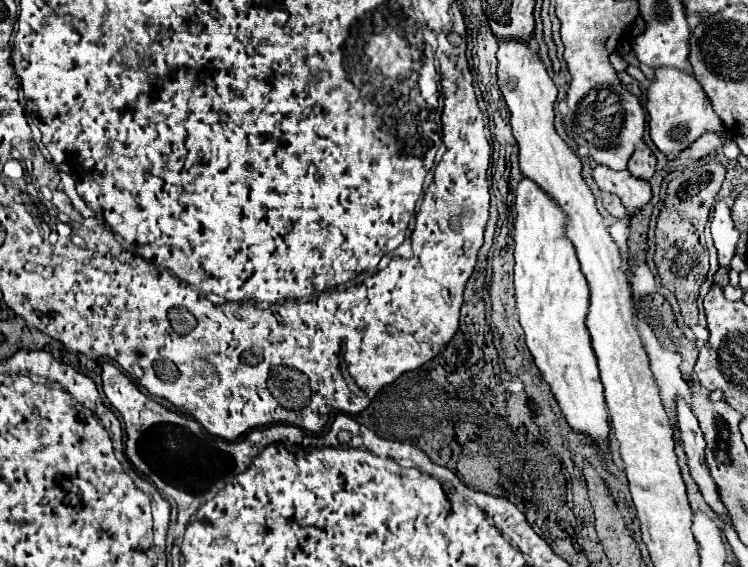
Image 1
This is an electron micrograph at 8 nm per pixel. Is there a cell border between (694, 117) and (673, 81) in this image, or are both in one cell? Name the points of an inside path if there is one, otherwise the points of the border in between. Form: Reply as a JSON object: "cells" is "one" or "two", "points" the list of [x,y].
{"cells":"one","points":[[688,98]]}

